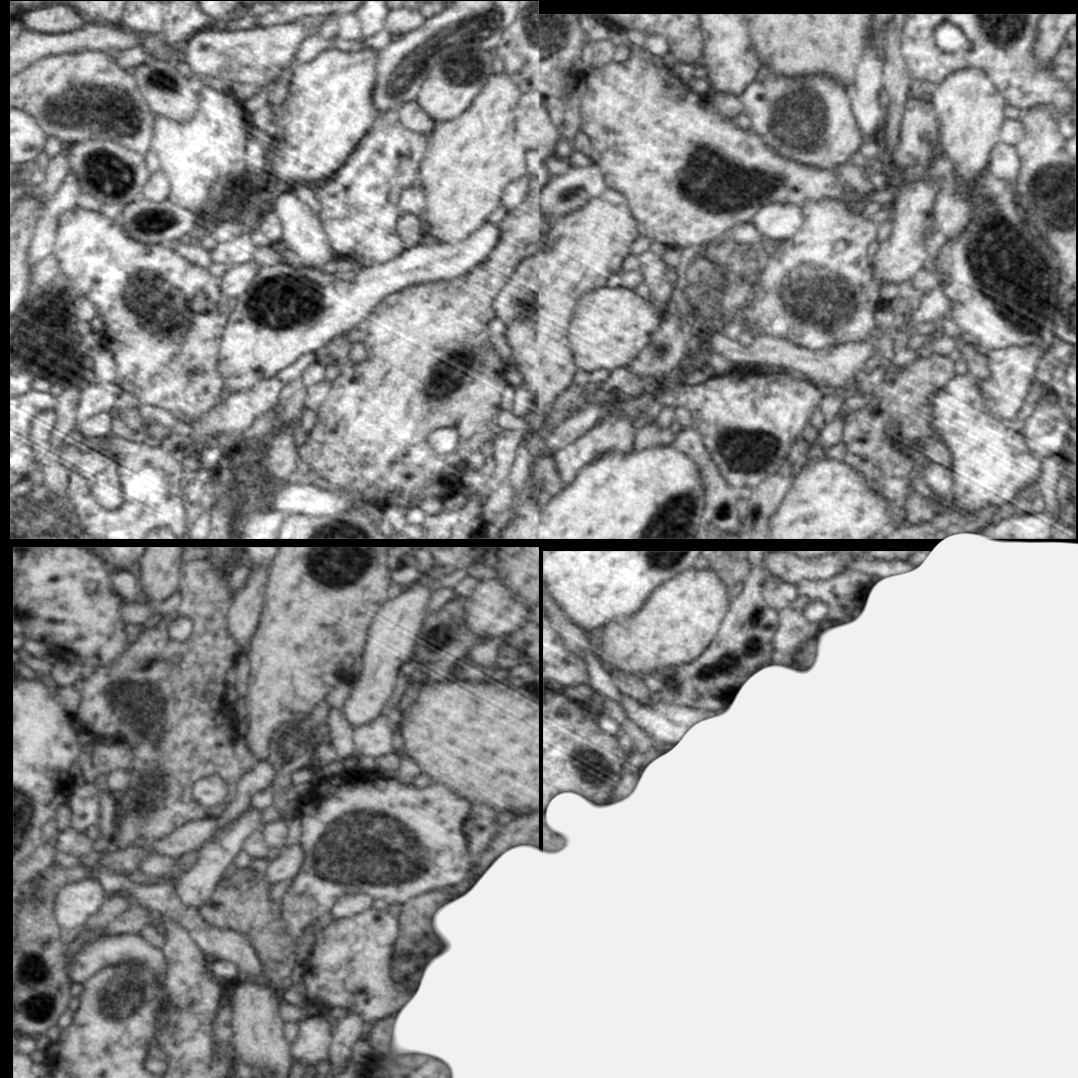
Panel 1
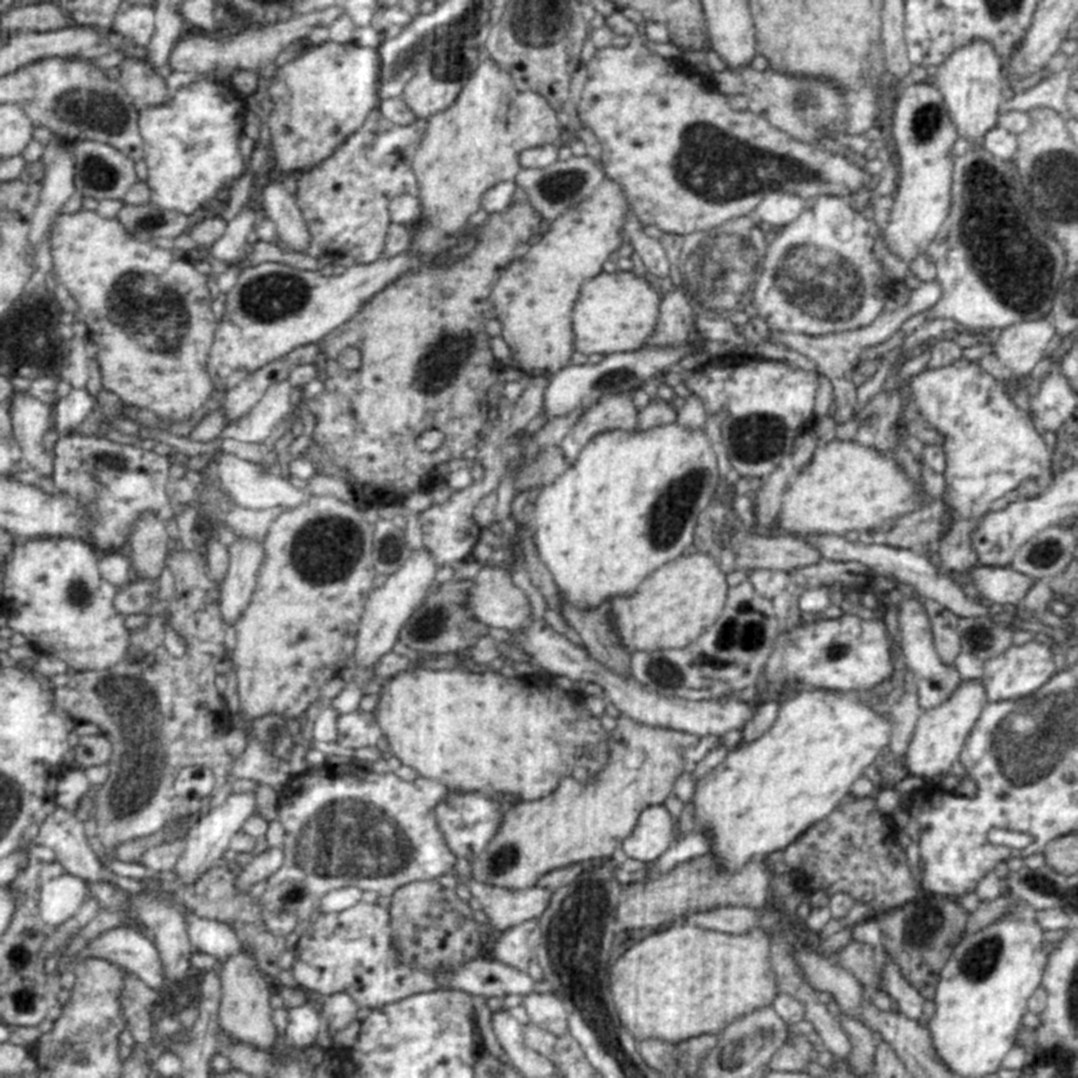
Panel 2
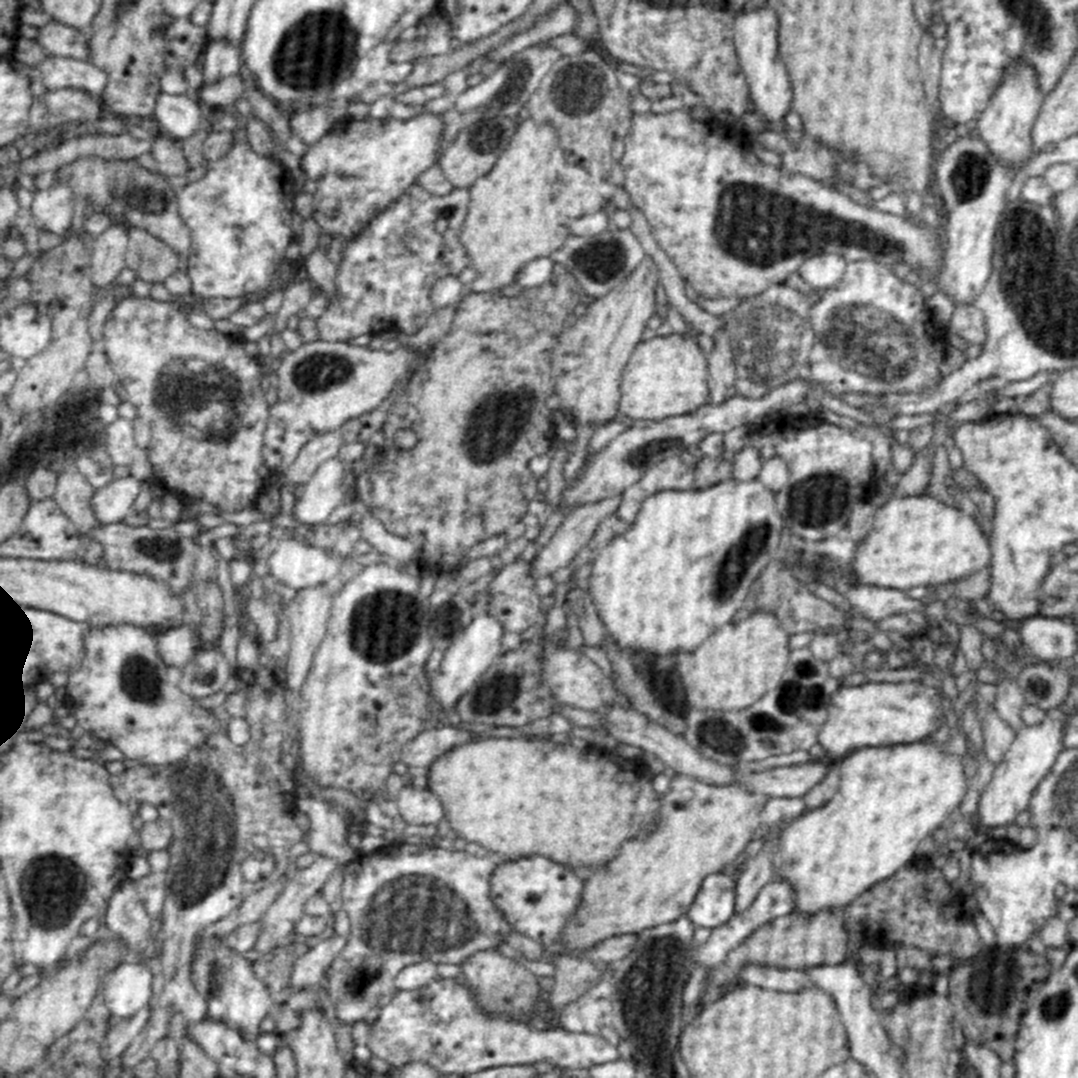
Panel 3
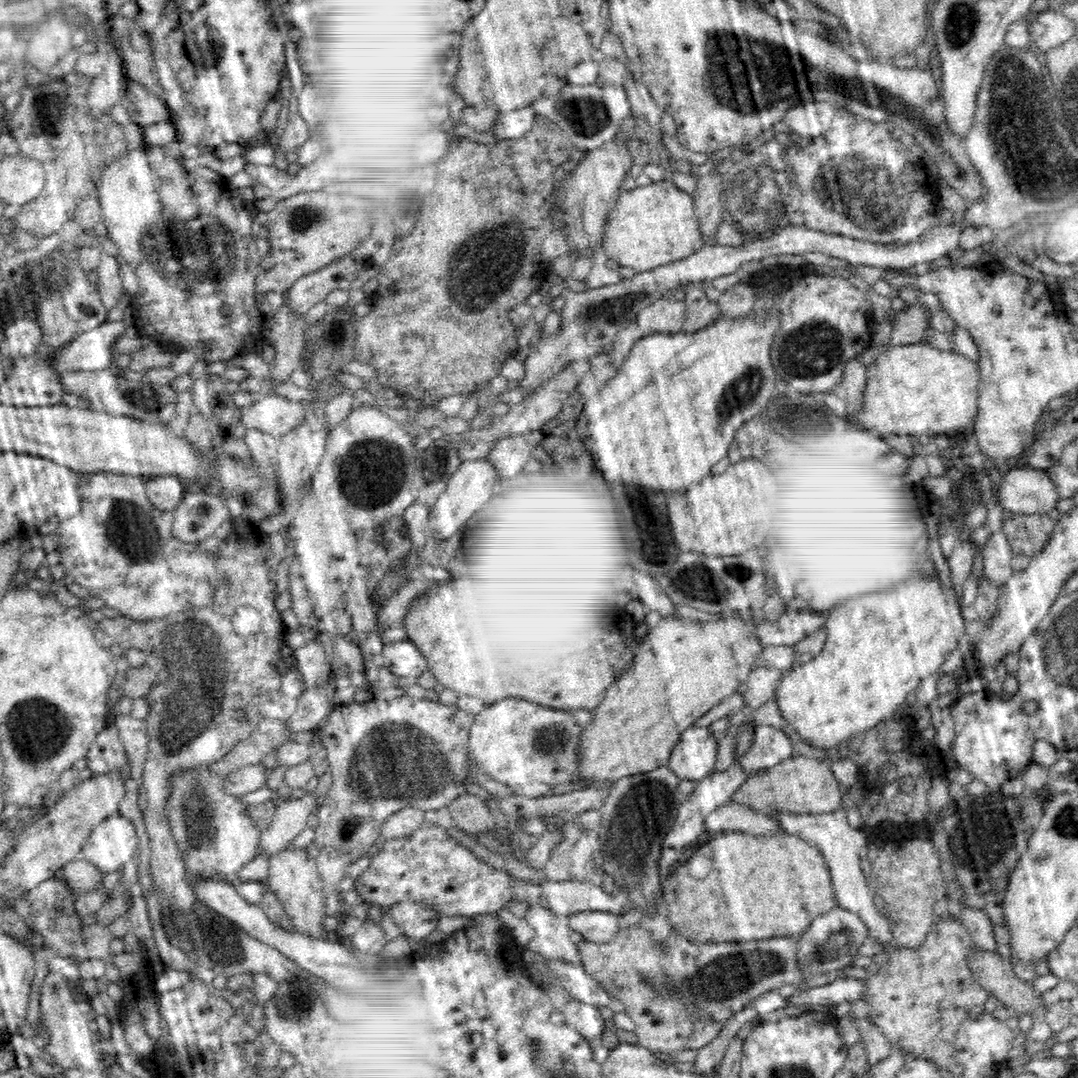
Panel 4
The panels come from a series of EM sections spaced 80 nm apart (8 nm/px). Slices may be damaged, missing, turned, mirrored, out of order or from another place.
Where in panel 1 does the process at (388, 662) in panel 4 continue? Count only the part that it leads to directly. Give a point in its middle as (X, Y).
(374, 740)

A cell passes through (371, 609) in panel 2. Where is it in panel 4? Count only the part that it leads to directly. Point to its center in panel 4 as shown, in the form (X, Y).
(471, 487)

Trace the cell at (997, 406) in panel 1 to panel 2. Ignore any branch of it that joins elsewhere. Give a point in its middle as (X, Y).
(1020, 347)

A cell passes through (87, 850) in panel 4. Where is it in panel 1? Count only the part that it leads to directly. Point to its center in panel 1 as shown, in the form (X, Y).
(75, 904)

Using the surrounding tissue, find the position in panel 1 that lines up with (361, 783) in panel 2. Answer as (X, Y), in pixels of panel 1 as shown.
(374, 791)

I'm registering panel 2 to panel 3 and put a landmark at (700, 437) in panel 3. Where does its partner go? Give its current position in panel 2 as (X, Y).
(648, 372)

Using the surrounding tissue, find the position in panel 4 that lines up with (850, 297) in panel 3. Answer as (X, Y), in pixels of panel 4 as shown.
(840, 147)

